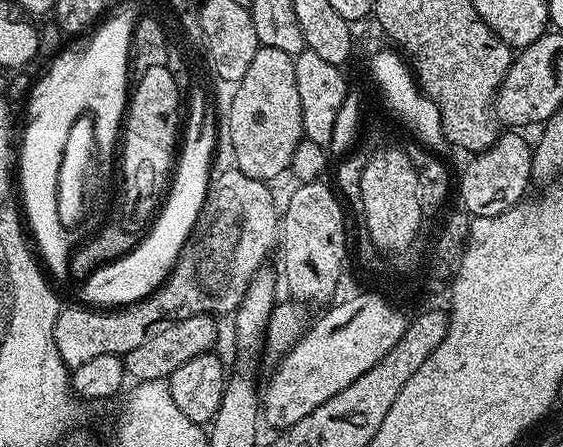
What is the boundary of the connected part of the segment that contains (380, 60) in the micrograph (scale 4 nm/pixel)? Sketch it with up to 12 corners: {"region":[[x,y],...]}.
{"region":[[378,51],[368,70],[385,106],[435,154],[449,149],[439,109],[405,57]]}

